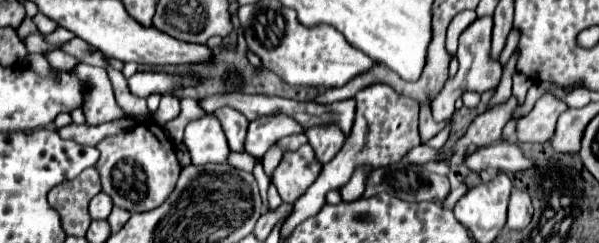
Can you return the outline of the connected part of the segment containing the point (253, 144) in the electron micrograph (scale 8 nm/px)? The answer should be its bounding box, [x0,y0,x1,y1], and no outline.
[245,114,305,207]

